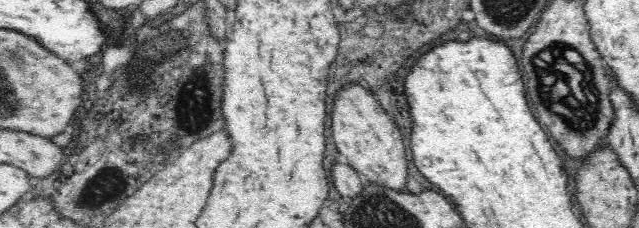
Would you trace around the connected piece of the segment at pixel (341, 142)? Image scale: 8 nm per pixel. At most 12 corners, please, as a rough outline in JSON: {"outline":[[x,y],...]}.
{"outline":[[355,82],[337,91],[336,149],[375,182],[406,191],[403,136]]}

